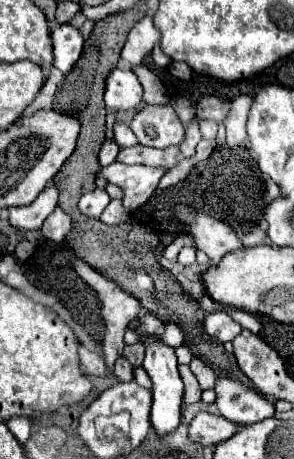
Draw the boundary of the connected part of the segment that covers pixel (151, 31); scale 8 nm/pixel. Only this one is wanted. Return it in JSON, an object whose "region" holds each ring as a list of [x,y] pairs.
{"region":[[[144,16],[128,34],[128,40],[122,48],[122,62],[124,64],[140,64],[160,40],[160,32],[152,22],[152,16]]]}

